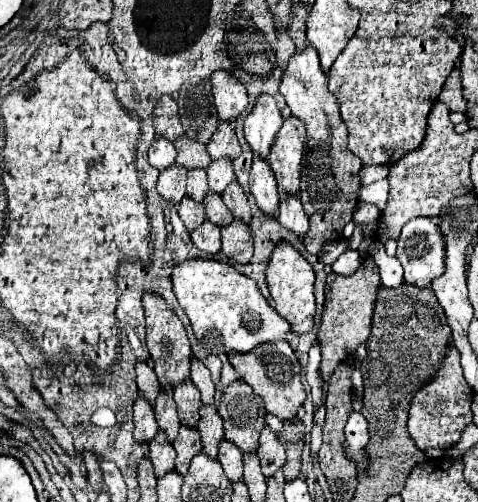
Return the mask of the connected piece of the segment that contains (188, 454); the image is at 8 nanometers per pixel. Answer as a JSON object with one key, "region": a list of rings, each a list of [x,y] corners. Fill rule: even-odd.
{"region":[[[181,426],[181,428],[179,428],[179,434],[177,434],[175,442],[173,442],[173,448],[177,450],[175,470],[177,470],[179,474],[187,474],[187,468],[189,468],[191,458],[201,452],[201,438],[199,438],[197,428]]]}

